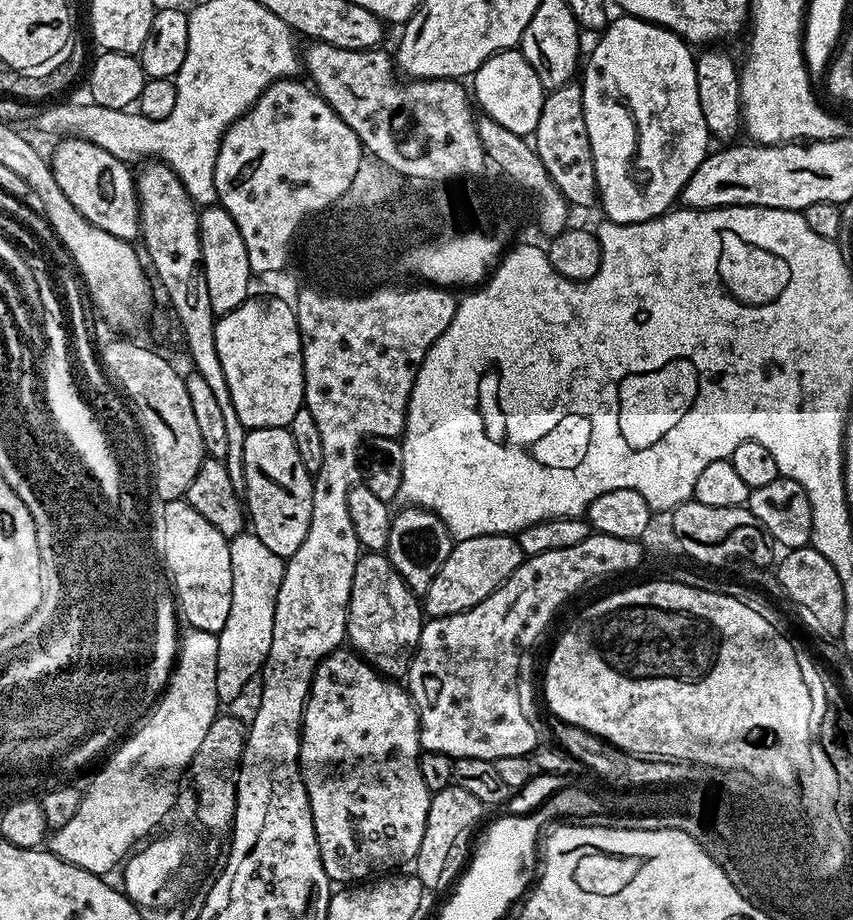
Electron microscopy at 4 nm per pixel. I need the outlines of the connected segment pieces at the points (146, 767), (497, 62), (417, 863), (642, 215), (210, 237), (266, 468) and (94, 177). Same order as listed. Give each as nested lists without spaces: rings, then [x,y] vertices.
[[[188,630],[185,633],[179,641],[174,671],[163,689],[165,692],[160,705],[158,700],[155,707],[147,713],[148,721],[146,716],[143,723],[131,733],[133,736],[129,740],[124,738],[119,741],[118,747],[111,753],[113,756],[101,766],[100,773],[93,778],[92,785],[88,789],[86,787],[83,789],[74,818],[70,818],[70,822],[66,822],[51,833],[50,850],[55,856],[96,876],[107,877],[108,872],[114,871],[115,868],[117,871],[121,861],[137,847],[136,840],[143,841],[151,828],[156,828],[163,822],[164,815],[176,804],[176,783],[179,782],[180,775],[183,772],[185,775],[186,769],[202,746],[206,732],[217,718],[215,672],[218,666],[218,635],[215,632],[195,630]]]
[[[507,48],[504,52],[495,52],[490,59],[482,62],[480,69],[471,77],[470,88],[478,108],[480,103],[479,111],[483,115],[516,135],[528,138],[535,133],[538,118],[542,114],[546,90],[538,74],[534,74],[534,66],[526,62],[519,50]]]
[[[455,786],[433,792],[431,797],[426,814],[426,830],[422,834],[422,846],[418,846],[414,861],[414,875],[429,893],[440,892],[448,887],[451,889],[454,881],[463,873],[473,847],[472,835],[486,812],[486,805],[474,798],[474,794]]]
[[[620,14],[609,23],[608,27],[599,33],[596,45],[592,53],[587,53],[582,64],[582,76],[584,72],[584,85],[579,89],[582,94],[582,106],[586,118],[586,134],[590,138],[590,150],[594,154],[594,170],[596,171],[596,190],[598,204],[604,210],[605,217],[613,220],[615,224],[637,224],[654,220],[657,216],[664,215],[679,201],[680,191],[690,182],[690,174],[698,170],[698,166],[704,161],[710,151],[710,137],[706,130],[706,118],[702,118],[702,106],[698,106],[698,78],[696,77],[696,56],[688,41],[678,33],[671,32],[657,24],[651,24],[637,16]]]
[[[208,206],[199,213],[199,218],[200,262],[204,266],[206,290],[210,290],[210,306],[217,314],[233,312],[249,299],[248,287],[254,281],[250,258],[246,254],[246,242],[242,242],[242,234],[226,209]]]
[[[254,428],[244,438],[244,473],[246,474],[246,490],[242,493],[246,501],[246,516],[250,528],[262,540],[267,549],[274,554],[287,558],[302,546],[310,526],[310,510],[312,509],[312,476],[302,466],[302,458],[298,458],[298,446],[294,446],[294,438],[288,428]]]
[[[64,138],[61,141],[61,144],[50,152],[50,163],[58,186],[62,186],[62,194],[66,194],[66,198],[70,198],[72,205],[90,223],[106,230],[106,234],[114,234],[119,239],[129,242],[135,241],[140,236],[140,202],[136,199],[133,169],[128,169],[131,167],[125,161],[114,158],[114,154],[102,150],[102,146],[92,144],[88,140]]]

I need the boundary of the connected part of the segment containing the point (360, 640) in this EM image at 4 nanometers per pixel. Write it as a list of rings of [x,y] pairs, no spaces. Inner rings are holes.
[[[365,551],[354,566],[354,582],[348,603],[347,643],[382,675],[389,678],[404,678],[407,677],[408,669],[412,666],[412,656],[416,652],[425,619],[417,593],[412,592],[410,586],[406,586],[402,574],[394,570],[387,555],[384,552]]]

